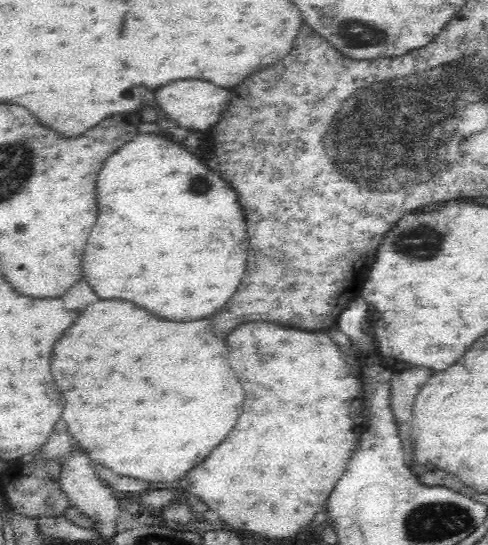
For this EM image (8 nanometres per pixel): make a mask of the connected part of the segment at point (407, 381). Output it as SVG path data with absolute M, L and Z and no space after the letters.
M410 368L400 374L391 373L389 409L396 424L404 424L412 418L412 402L430 376L432 370L428 368Z

